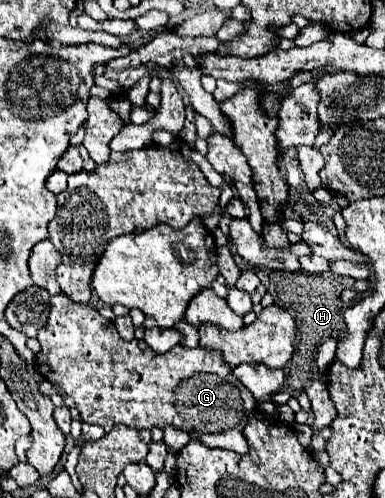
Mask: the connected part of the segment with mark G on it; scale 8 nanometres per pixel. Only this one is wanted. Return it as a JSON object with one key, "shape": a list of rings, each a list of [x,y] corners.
{"shape":[[[64,294],[52,296],[50,316],[46,326],[38,332],[40,352],[36,354],[38,372],[52,384],[60,386],[66,396],[76,402],[82,422],[98,424],[104,430],[112,430],[116,424],[132,426],[136,430],[142,428],[164,428],[172,424],[190,436],[198,436],[206,442],[206,446],[226,448],[238,454],[248,454],[246,438],[242,436],[242,428],[246,426],[248,414],[254,412],[256,400],[236,378],[232,378],[232,368],[224,366],[224,360],[214,350],[204,348],[184,348],[174,346],[166,354],[152,352],[144,340],[124,342],[116,330],[116,326],[100,316],[88,304],[74,304]]]}

